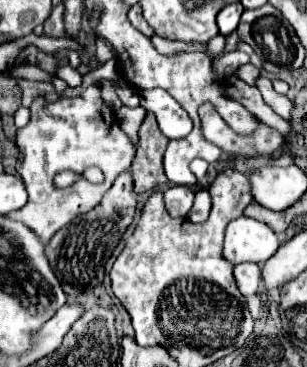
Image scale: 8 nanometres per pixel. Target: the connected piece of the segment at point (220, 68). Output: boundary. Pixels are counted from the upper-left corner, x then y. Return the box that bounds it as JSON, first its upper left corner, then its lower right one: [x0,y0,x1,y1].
[213,50,249,78]

